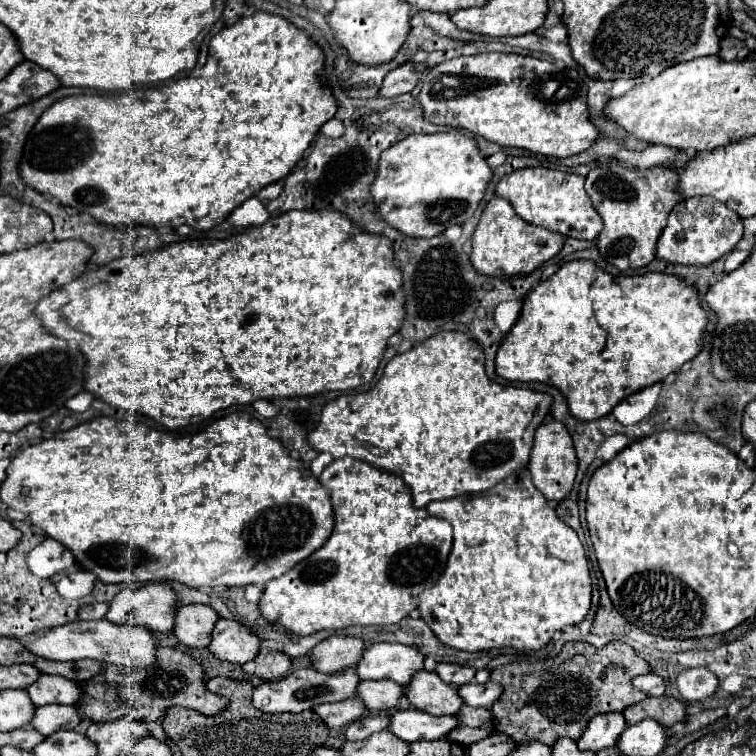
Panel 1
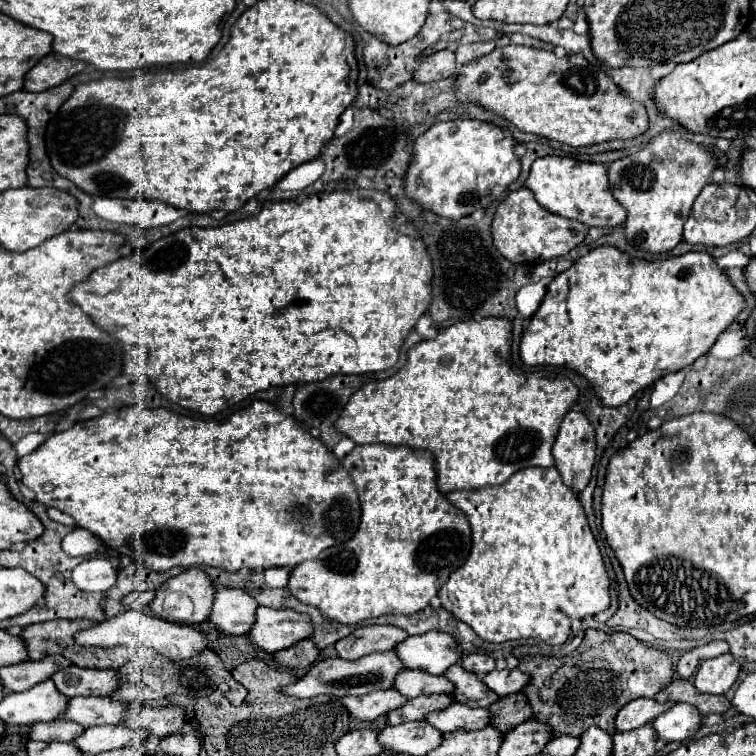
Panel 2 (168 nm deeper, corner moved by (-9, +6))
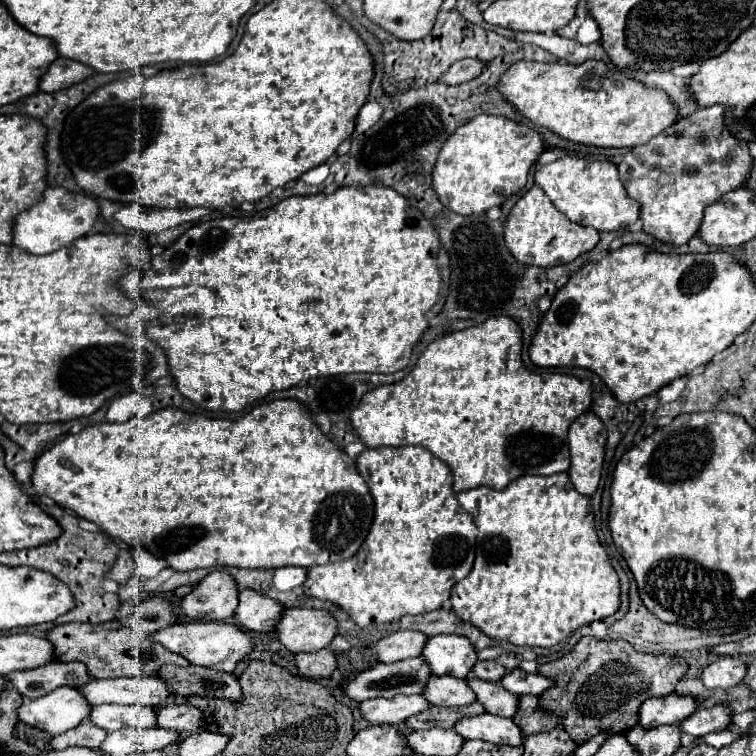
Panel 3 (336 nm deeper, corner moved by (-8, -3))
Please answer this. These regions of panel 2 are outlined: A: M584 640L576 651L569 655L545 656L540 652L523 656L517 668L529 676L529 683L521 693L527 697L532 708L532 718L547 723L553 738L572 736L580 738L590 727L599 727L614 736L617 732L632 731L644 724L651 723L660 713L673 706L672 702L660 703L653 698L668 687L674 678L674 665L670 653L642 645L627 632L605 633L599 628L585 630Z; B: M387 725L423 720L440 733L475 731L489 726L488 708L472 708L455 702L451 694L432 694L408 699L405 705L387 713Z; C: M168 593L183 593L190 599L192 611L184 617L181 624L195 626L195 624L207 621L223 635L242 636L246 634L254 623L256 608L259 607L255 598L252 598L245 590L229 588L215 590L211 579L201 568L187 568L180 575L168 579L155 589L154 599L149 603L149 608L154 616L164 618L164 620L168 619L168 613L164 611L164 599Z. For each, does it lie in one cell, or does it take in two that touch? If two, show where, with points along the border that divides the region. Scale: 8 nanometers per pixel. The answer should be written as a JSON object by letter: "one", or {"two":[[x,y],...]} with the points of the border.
{"A":{"two":[[652,698],[642,696],[627,702],[613,719],[613,727],[617,731]]},"B":{"two":[[455,702],[452,702],[445,708],[431,710],[423,719]]},"C":{"two":[[215,590],[214,598],[206,617],[207,620]]}}

